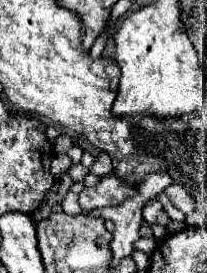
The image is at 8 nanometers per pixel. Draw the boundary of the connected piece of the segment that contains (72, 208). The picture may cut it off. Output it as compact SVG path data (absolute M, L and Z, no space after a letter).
M69 191L64 201L62 201L62 209L69 216L81 214L83 211L78 202L78 194Z

